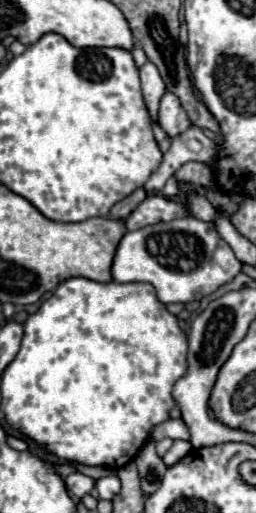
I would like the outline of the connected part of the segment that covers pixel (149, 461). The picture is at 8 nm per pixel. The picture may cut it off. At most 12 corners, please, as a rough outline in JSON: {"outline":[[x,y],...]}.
{"outline":[[144,443],[136,465],[142,493],[150,495],[160,487],[166,471],[156,455],[156,443]]}

